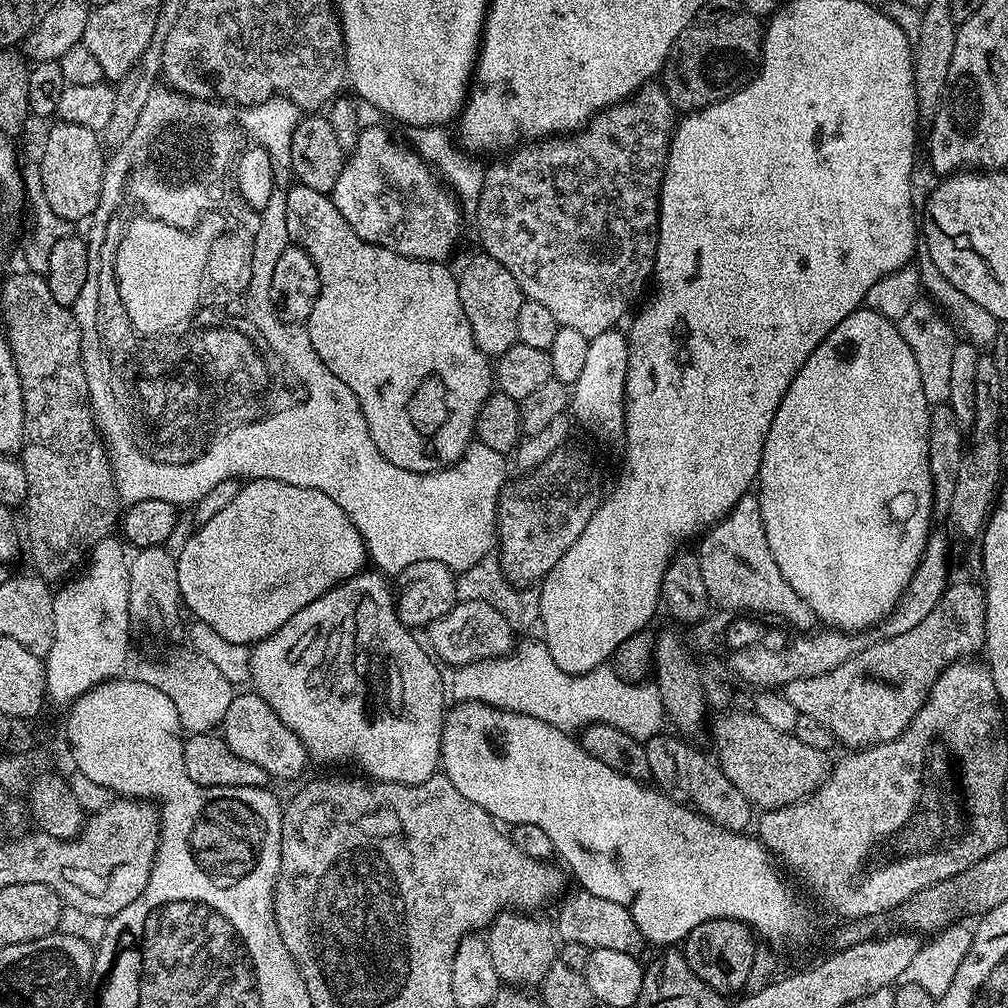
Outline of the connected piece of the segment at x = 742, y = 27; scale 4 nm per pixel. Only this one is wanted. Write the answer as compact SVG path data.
M747 14L724 16L713 24L696 22L682 30L662 69L662 87L672 107L687 114L735 94L757 71L763 44L761 21Z

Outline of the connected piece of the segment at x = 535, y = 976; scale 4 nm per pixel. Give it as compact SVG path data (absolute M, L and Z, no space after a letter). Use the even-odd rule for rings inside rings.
M505 910L499 912L486 929L486 939L490 958L494 962L494 970L498 978L508 986L538 986L542 978L546 978L546 970L558 960L558 937L554 931L551 919L539 920L536 914L529 914L524 910Z

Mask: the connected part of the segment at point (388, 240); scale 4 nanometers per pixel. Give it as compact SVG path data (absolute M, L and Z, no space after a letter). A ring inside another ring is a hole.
M384 126L361 128L358 146L347 153L342 174L338 174L338 182L334 182L330 195L334 206L338 208L338 214L350 222L350 230L354 230L358 238L371 244L381 244L386 250L394 250L406 258L447 261L464 228L465 213L457 197L441 183L437 173L421 160L417 152L411 147L403 148L395 144Z

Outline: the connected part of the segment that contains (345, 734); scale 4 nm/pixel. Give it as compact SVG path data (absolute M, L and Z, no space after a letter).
M365 571L351 576L340 584L334 585L328 592L322 593L310 606L298 610L294 618L286 626L274 630L267 640L259 640L254 646L256 657L248 660L250 671L256 671L251 687L268 703L270 710L298 734L298 738L308 747L311 759L320 764L357 764L373 781L386 784L421 784L437 775L440 763L440 730L442 727L442 708L440 712L440 676L432 672L434 660L431 655L424 656L426 648L423 643L415 640L413 633L400 621L394 607L394 592L384 585L385 577L380 574L368 576Z

